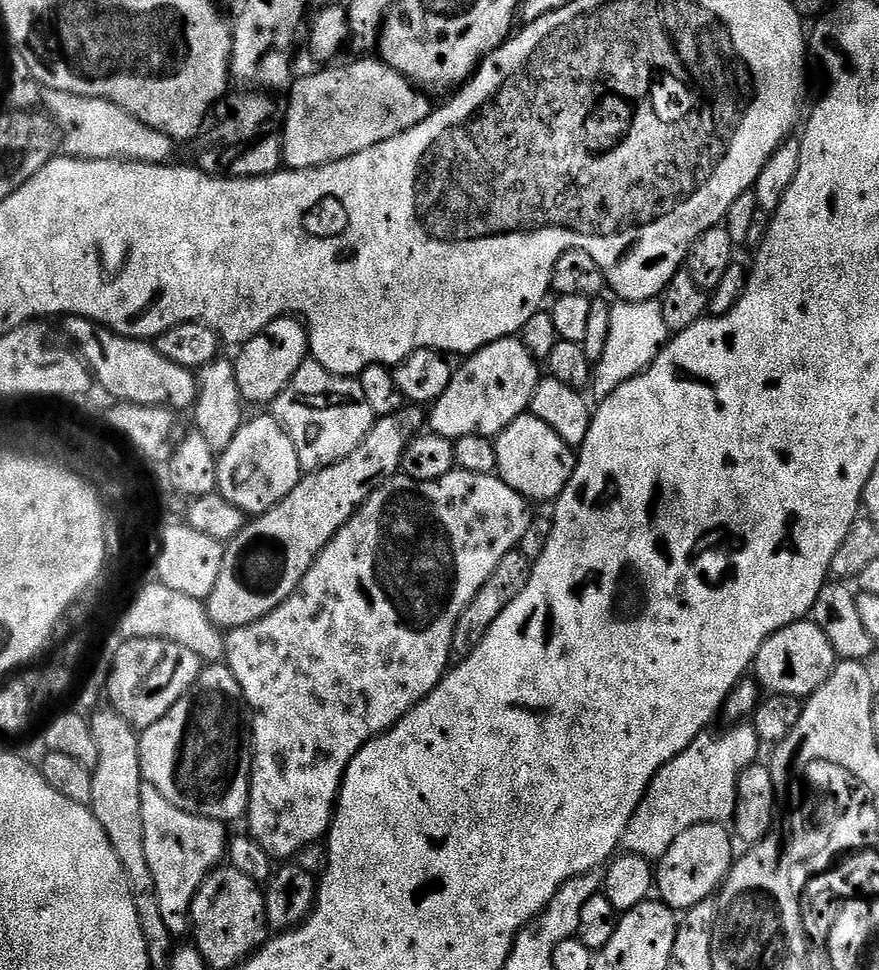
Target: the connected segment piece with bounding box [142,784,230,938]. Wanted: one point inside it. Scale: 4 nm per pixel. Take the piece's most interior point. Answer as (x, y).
(183, 849)

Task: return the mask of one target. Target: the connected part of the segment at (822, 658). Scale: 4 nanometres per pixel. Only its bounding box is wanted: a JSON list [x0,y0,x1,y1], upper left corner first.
[754,618,838,698]

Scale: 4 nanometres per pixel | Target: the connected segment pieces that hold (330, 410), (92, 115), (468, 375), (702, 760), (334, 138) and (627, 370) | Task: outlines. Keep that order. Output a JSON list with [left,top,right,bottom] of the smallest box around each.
[[271,358,378,473],[42,88,174,164],[426,336,542,442],[622,722,762,862],[282,58,434,169],[590,299,670,400]]

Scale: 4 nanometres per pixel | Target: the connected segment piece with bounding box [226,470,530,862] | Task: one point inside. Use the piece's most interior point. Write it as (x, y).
(368, 635)

